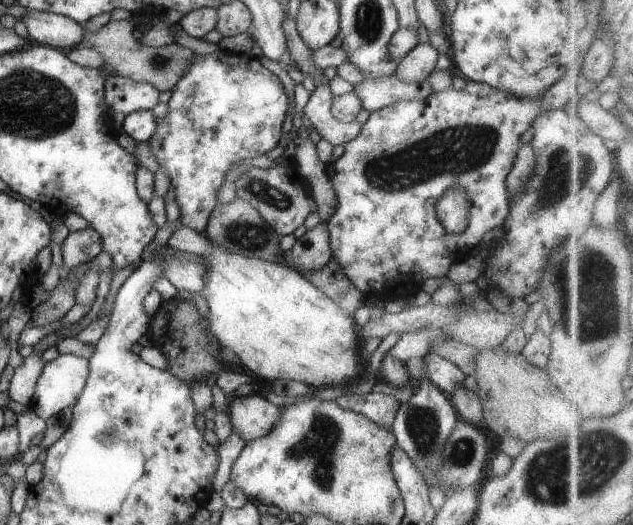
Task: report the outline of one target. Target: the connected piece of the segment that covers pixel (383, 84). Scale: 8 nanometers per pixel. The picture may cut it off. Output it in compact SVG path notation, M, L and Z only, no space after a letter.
M394 76L363 80L356 86L356 96L362 98L362 109L377 112L382 108L402 102L426 100L434 90L425 79L423 82L402 82Z

